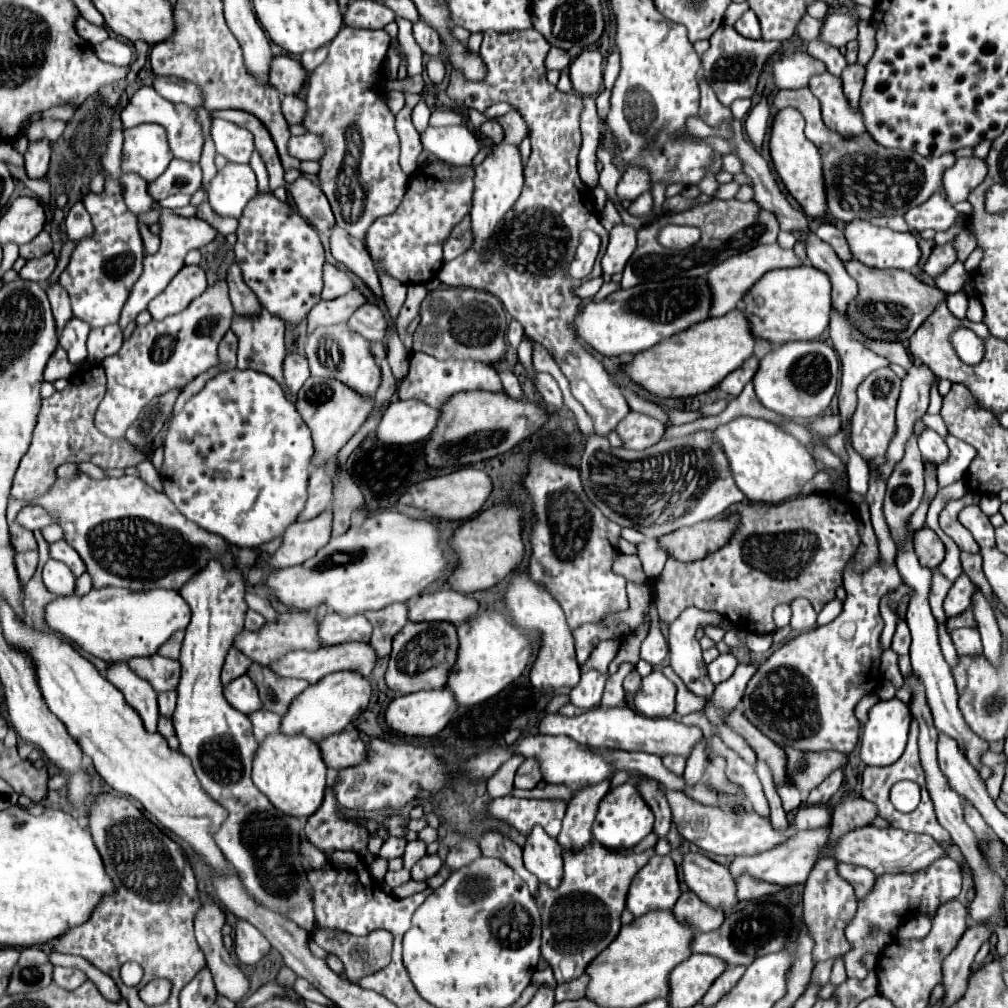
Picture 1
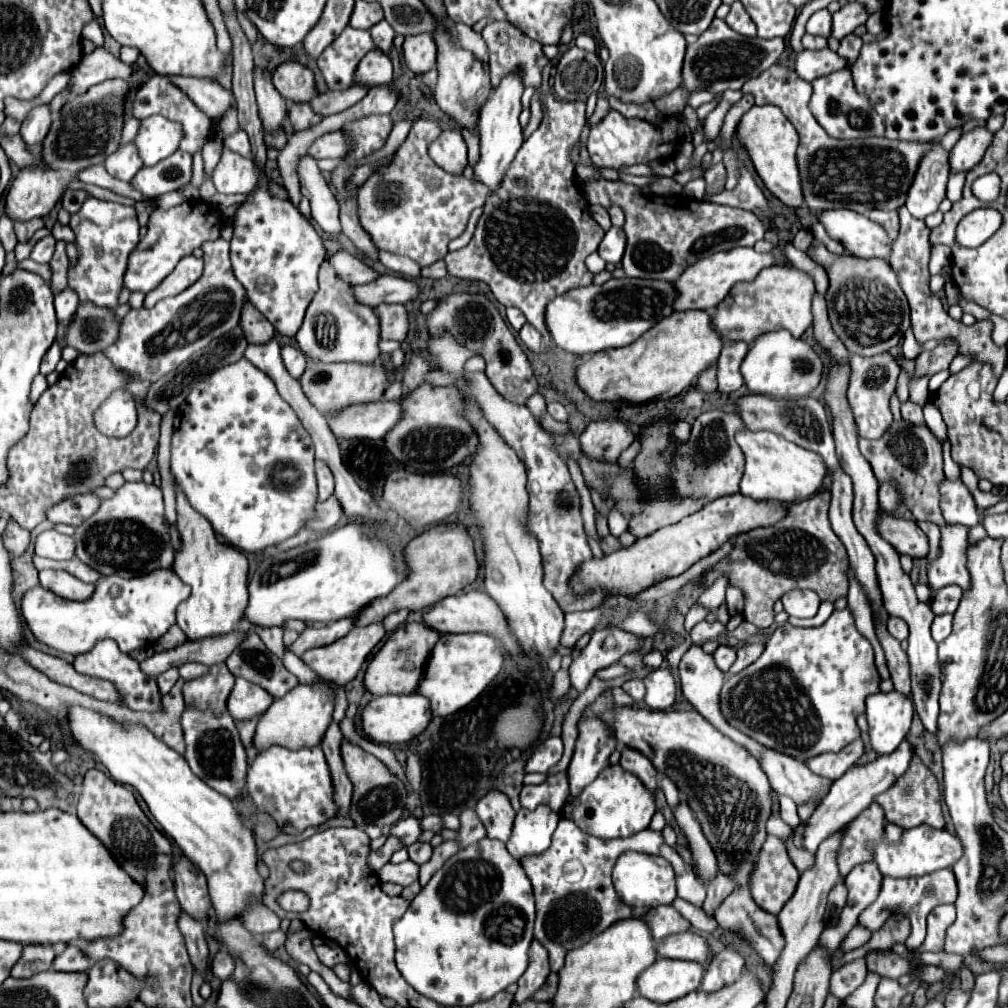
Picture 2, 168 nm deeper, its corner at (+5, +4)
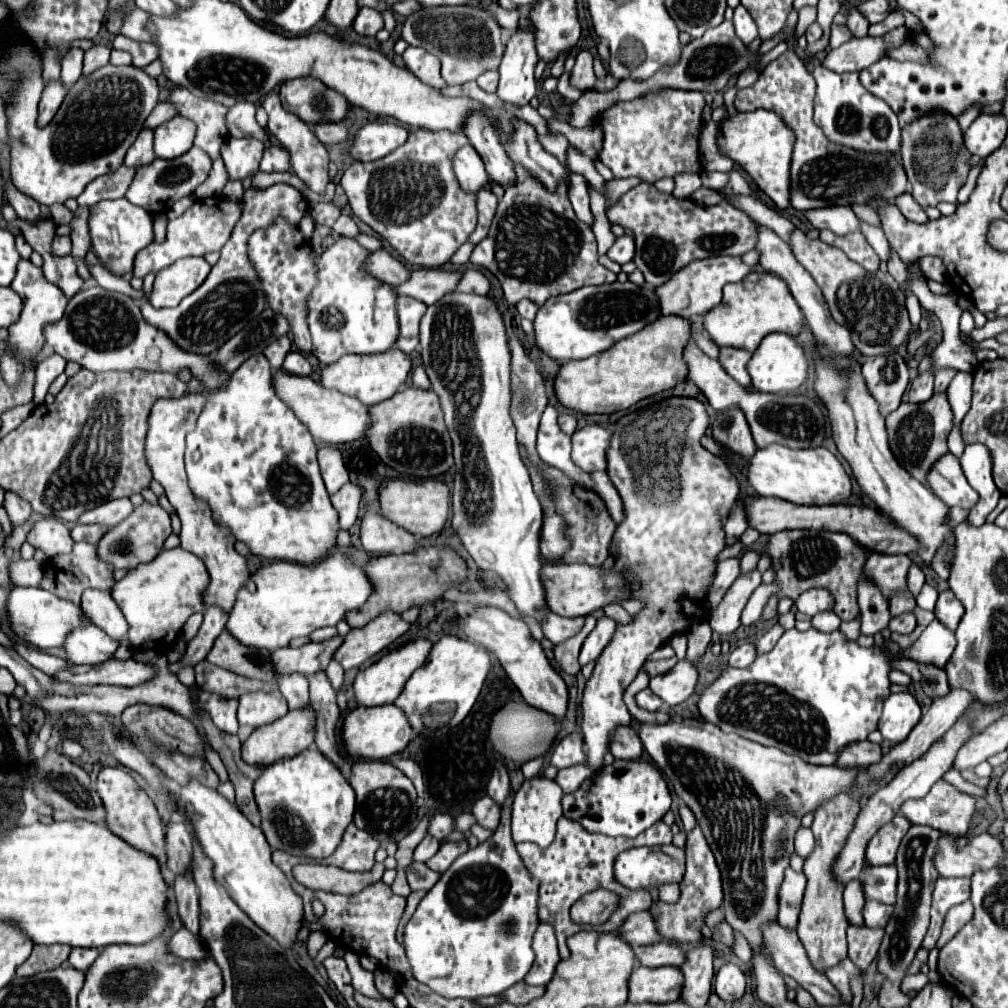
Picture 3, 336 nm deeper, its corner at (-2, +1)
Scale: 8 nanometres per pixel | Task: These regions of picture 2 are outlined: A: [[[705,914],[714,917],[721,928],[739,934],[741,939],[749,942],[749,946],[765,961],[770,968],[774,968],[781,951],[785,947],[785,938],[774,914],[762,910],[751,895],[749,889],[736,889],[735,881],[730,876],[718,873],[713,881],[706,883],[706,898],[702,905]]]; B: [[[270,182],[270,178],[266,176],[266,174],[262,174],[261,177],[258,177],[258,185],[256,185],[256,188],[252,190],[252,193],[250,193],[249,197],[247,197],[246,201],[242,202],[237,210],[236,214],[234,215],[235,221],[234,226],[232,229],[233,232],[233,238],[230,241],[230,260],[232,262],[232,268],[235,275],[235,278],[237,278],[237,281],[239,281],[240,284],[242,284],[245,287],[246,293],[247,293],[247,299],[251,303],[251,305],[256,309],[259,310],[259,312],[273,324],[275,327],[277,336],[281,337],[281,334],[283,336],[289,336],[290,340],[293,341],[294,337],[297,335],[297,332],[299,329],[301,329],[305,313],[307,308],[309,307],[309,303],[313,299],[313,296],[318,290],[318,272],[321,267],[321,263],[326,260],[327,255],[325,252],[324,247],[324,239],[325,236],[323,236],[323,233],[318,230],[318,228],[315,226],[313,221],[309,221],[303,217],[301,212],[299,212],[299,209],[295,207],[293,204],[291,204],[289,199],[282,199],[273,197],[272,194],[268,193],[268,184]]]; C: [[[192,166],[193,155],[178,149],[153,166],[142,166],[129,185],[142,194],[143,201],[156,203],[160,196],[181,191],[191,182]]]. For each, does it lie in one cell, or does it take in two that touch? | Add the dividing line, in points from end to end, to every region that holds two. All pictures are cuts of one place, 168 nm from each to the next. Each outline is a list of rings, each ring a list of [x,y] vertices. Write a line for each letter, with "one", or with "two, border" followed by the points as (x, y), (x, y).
A: two, border (736, 889), (716, 908), (714, 916)
B: one
C: one

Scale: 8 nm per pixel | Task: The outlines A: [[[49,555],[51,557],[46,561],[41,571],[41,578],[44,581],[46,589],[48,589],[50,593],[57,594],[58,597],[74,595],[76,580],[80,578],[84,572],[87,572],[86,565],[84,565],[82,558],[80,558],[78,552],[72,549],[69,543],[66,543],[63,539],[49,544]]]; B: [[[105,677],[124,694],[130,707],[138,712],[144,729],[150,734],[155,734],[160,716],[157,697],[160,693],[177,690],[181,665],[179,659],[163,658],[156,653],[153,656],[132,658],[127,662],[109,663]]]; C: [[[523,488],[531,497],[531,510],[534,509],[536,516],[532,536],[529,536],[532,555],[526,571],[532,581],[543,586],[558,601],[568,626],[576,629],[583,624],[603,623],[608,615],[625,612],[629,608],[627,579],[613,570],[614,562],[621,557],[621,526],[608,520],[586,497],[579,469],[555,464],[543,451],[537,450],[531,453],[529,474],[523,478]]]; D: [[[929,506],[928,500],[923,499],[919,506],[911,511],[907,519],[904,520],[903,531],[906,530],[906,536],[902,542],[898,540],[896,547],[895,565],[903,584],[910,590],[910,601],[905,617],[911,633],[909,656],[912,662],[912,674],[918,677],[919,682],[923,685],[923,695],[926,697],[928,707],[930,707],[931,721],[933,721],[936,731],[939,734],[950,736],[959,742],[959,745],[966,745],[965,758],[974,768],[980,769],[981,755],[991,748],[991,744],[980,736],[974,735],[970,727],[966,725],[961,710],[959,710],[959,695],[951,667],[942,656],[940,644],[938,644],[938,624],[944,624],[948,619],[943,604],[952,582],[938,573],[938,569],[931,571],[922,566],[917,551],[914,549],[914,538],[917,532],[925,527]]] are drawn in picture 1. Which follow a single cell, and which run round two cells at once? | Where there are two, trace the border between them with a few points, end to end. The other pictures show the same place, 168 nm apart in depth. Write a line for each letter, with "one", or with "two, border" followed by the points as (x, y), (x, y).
A: two, border (51, 557), (61, 561), (76, 579)
B: two, border (127, 662), (127, 666), (139, 677), (142, 677), (159, 694)
C: one
D: two, border (931, 571), (931, 587), (928, 600), (933, 615), (939, 622)

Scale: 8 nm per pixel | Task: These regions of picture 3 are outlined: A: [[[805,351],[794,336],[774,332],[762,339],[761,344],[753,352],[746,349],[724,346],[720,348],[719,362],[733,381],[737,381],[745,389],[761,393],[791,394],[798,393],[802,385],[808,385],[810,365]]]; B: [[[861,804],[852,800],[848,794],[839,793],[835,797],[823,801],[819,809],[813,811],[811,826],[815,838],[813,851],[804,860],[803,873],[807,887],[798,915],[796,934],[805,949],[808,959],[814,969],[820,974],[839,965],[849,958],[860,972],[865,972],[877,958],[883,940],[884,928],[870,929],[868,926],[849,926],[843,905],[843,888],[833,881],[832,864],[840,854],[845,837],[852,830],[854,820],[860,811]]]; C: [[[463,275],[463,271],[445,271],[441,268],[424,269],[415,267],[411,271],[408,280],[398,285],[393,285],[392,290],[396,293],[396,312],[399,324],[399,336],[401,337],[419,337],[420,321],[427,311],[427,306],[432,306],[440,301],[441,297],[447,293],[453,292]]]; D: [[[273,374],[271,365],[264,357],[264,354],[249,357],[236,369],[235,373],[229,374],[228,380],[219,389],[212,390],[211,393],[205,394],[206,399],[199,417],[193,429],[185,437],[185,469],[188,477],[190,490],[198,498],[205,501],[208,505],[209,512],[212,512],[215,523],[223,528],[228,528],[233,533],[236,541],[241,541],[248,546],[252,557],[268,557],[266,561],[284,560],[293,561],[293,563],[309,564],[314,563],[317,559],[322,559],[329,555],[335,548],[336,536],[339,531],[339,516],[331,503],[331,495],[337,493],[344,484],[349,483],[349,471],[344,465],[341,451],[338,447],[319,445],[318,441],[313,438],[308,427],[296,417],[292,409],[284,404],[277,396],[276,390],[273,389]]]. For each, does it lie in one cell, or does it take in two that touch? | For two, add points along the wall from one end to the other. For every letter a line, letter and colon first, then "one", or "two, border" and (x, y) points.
A: two, border (753, 352), (746, 365), (751, 386)
B: two, border (849, 926), (846, 929), (848, 957)
C: two, border (397, 296), (401, 294), (411, 296), (426, 306)
D: two, border (320, 445), (317, 449), (316, 459), (321, 479), (330, 496)

